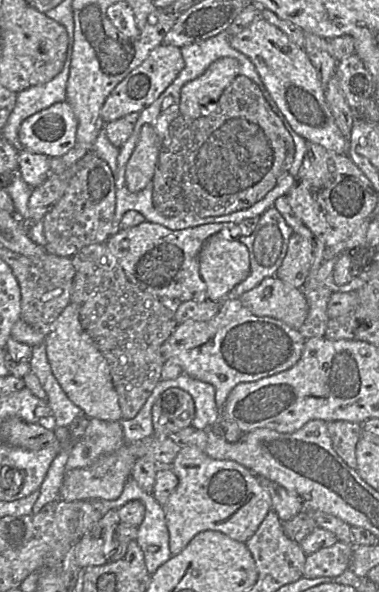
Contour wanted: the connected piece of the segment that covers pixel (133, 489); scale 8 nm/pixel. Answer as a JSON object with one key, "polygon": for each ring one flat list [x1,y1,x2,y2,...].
{"polygon":[[132,478,126,481,117,499,95,499,90,502,105,515,109,510,118,510,132,500,138,500,145,506,145,516,138,527,135,540,143,550,146,568,152,575,172,557,164,506,160,505,151,493,144,491]]}

